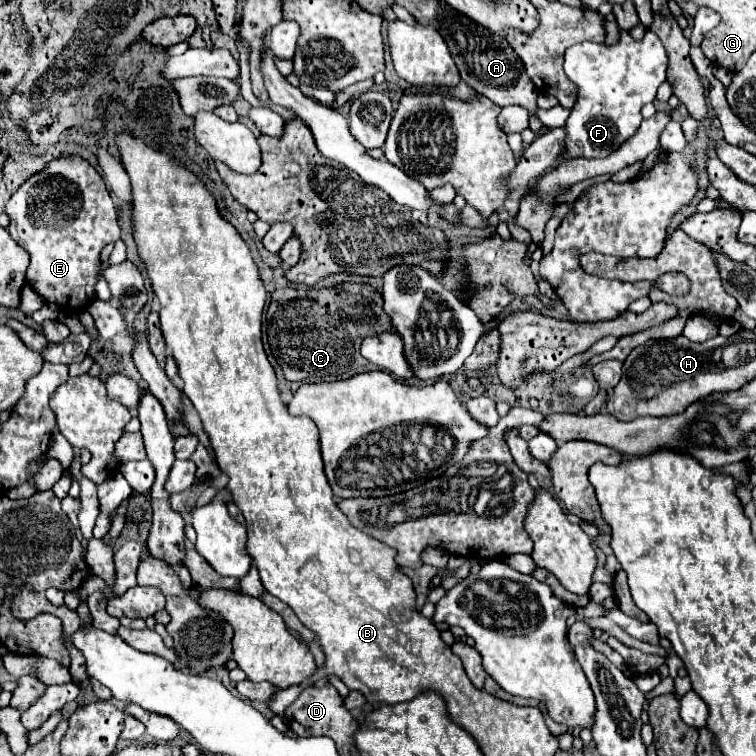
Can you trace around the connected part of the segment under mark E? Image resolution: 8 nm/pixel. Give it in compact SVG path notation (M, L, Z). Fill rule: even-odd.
M61 157L53 161L43 173L33 175L25 185L21 185L17 193L9 199L5 213L11 219L11 237L31 257L27 283L35 287L35 291L43 295L49 303L57 303L63 311L81 313L95 297L99 251L107 243L115 243L119 239L117 211L101 175L79 157Z

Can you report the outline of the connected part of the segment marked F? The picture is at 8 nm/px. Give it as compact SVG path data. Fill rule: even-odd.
M621 31L617 45L607 47L591 41L577 43L565 51L565 73L576 84L577 103L565 123L565 149L561 161L575 157L607 157L625 143L641 125L641 107L655 99L659 85L667 79L669 57L661 39L647 31L643 41Z

